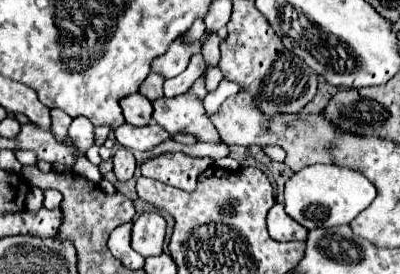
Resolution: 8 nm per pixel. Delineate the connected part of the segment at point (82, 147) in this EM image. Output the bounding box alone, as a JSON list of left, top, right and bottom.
[68,117,96,153]

